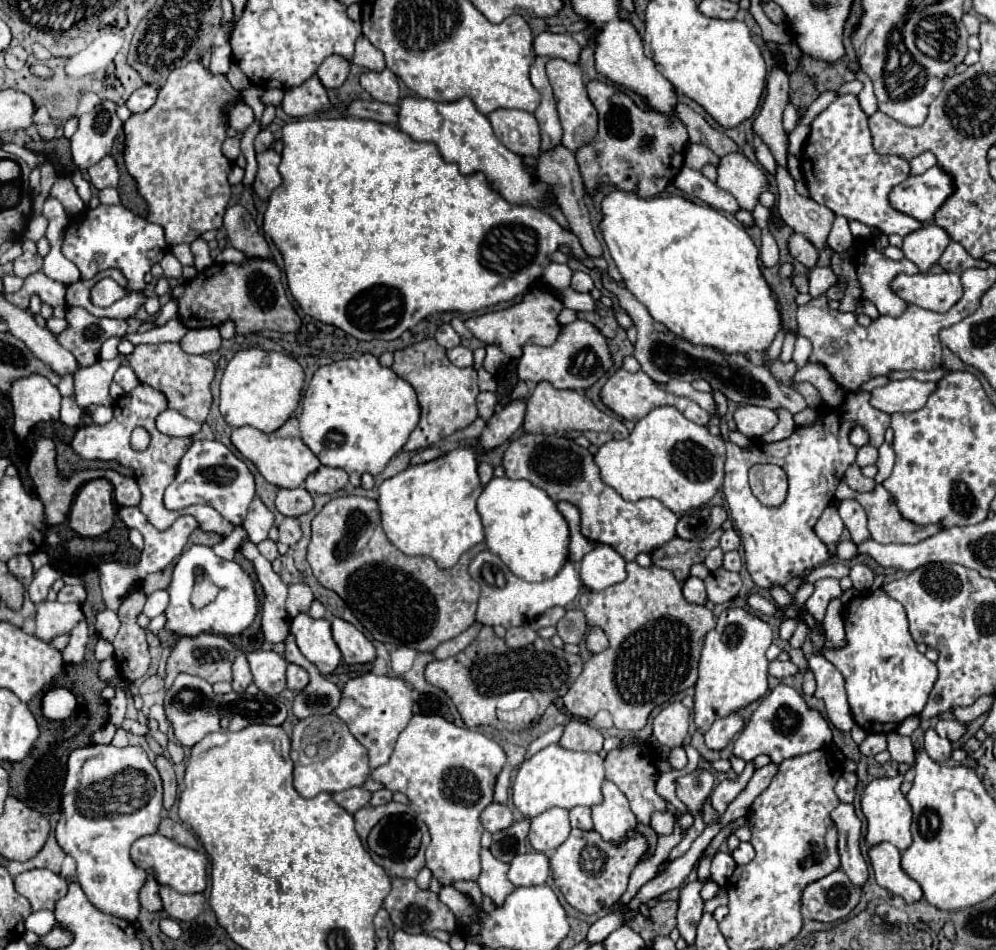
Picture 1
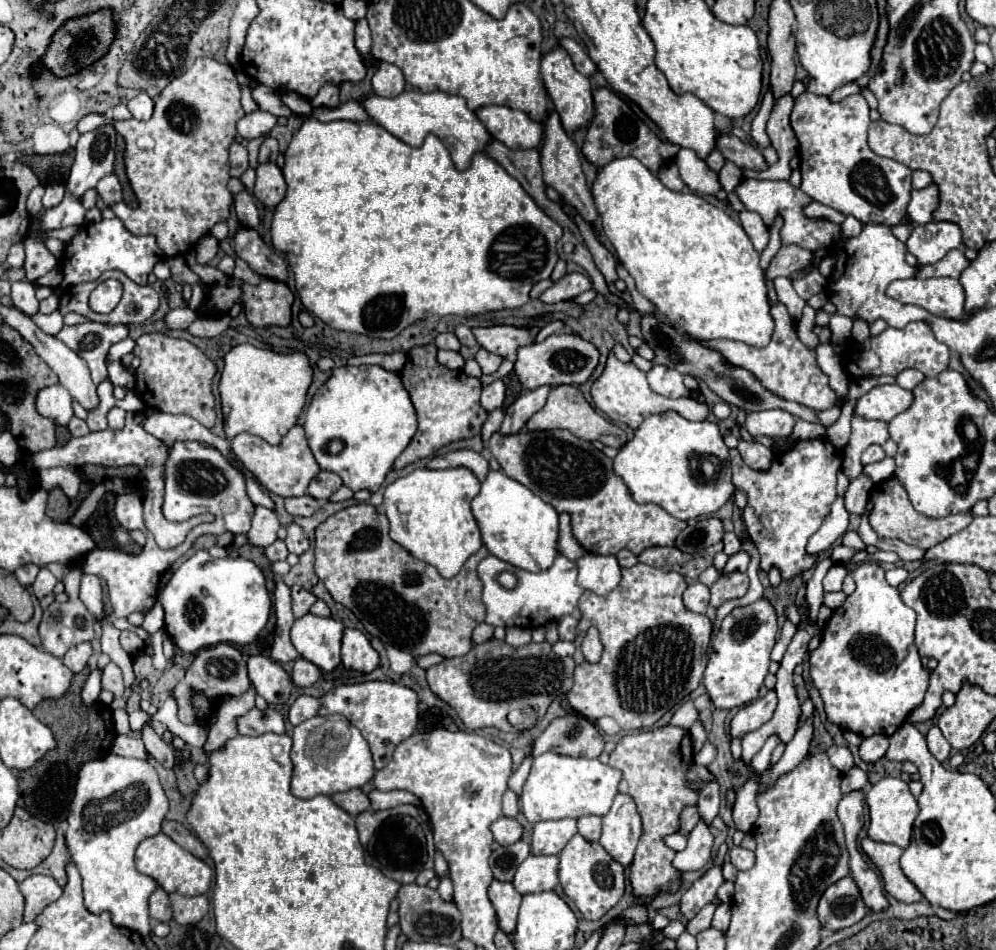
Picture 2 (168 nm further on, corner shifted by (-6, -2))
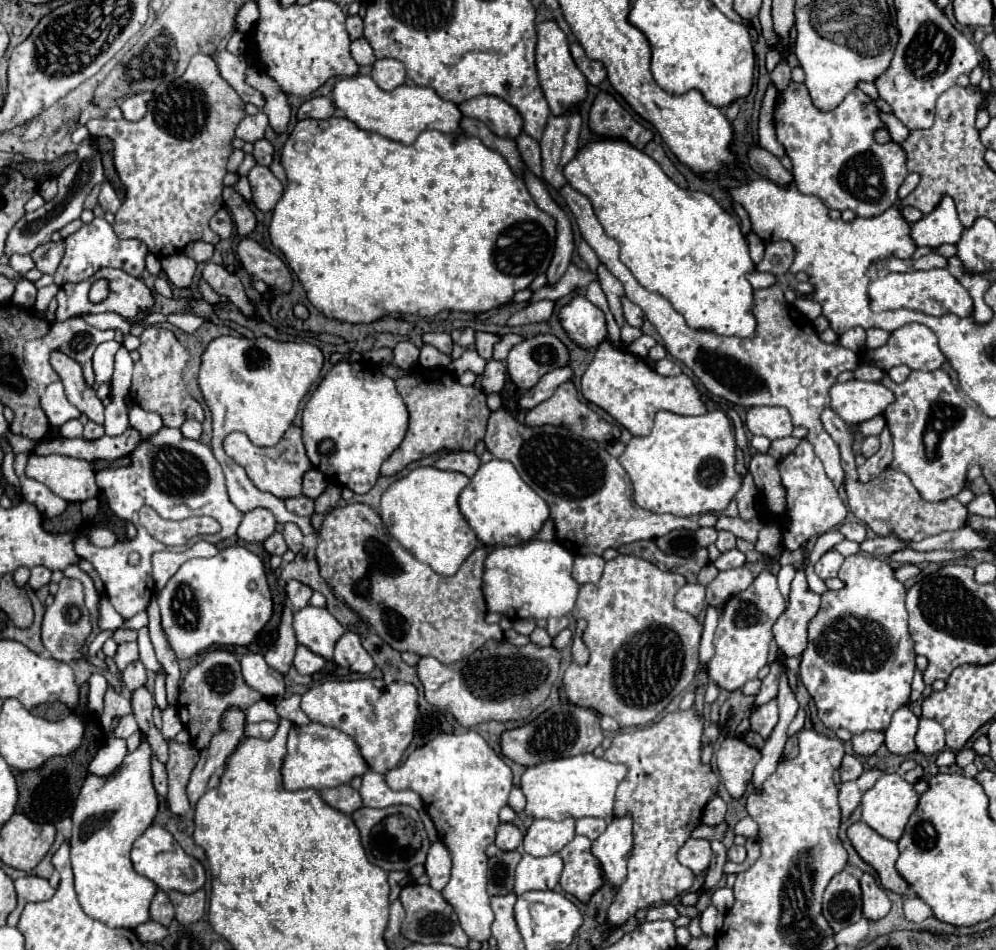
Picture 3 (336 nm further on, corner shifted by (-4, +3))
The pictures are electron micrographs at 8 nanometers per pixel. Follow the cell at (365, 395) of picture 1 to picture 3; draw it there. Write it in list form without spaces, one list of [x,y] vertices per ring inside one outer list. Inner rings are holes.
[[[337,363],[319,383],[319,387],[309,397],[303,409],[303,443],[307,449],[307,457],[311,459],[313,467],[325,473],[325,477],[335,479],[343,487],[349,487],[355,493],[367,493],[377,477],[383,461],[399,447],[407,433],[409,425],[409,411],[401,395],[397,393],[395,381],[387,377],[377,365],[369,363]]]

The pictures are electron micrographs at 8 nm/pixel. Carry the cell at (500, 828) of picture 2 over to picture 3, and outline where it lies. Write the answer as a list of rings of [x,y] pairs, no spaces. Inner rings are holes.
[[[499,823],[497,837],[495,837],[495,845],[501,851],[517,849],[521,845],[521,841],[523,841],[523,833],[513,823]]]

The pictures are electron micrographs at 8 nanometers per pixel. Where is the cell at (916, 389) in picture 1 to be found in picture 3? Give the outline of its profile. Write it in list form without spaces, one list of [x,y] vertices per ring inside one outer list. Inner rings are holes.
[[[851,379],[847,383],[835,383],[831,387],[831,407],[849,425],[857,425],[875,415],[881,415],[893,401],[893,391],[883,387],[881,383]]]

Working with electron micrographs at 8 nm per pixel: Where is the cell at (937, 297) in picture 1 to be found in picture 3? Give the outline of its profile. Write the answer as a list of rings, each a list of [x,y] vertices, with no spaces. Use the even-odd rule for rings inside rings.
[[[947,269],[911,271],[911,273],[881,273],[875,281],[869,283],[869,297],[871,297],[873,311],[903,307],[903,309],[923,311],[935,317],[941,317],[947,313],[967,317],[973,311],[973,299],[969,297],[967,289]]]

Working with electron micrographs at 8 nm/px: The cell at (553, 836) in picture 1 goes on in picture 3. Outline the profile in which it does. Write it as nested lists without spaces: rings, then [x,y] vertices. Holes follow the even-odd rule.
[[[567,817],[563,821],[551,819],[535,819],[527,829],[523,847],[529,855],[543,857],[551,853],[559,853],[571,839],[575,837],[575,819]]]

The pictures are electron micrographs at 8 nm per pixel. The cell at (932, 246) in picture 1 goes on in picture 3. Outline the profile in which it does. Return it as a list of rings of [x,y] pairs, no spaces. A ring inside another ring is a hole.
[[[943,197],[929,215],[911,225],[911,239],[915,241],[915,245],[929,249],[937,249],[945,243],[959,243],[961,233],[963,227],[959,223],[951,197]]]

